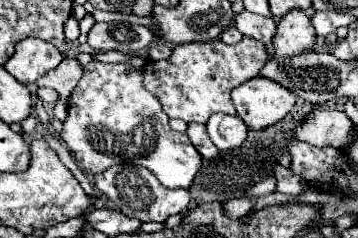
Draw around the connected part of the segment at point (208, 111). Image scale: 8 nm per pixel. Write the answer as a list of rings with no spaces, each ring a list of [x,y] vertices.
[[[243,37],[235,45],[223,41],[177,45],[171,59],[167,61],[147,61],[143,67],[147,89],[157,95],[163,111],[169,117],[183,119],[185,123],[207,123],[213,113],[235,115],[233,101],[229,97],[231,89],[257,77],[261,67],[267,63],[265,45]]]

